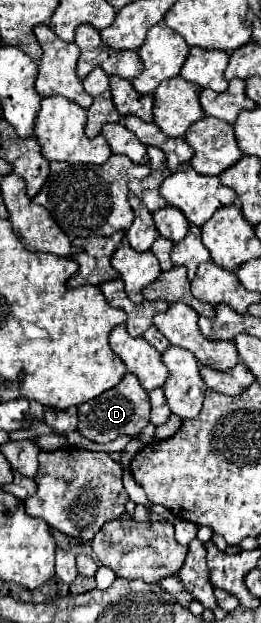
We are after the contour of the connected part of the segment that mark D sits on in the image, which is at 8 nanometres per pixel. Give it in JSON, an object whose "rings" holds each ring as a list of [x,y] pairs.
{"rings":[[[126,373],[124,379],[102,393],[100,397],[78,405],[78,433],[94,443],[110,443],[118,435],[136,435],[150,423],[150,401],[148,393],[142,389],[138,379],[132,373]]]}

